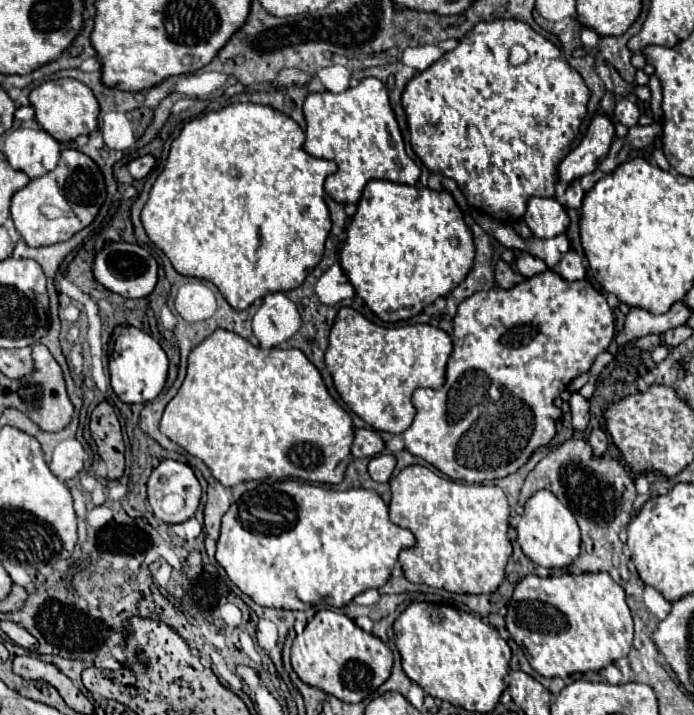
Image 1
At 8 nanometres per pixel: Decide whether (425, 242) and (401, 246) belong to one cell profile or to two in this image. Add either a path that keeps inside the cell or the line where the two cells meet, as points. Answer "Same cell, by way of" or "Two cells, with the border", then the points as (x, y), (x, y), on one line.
Same cell, by way of (411, 240)

